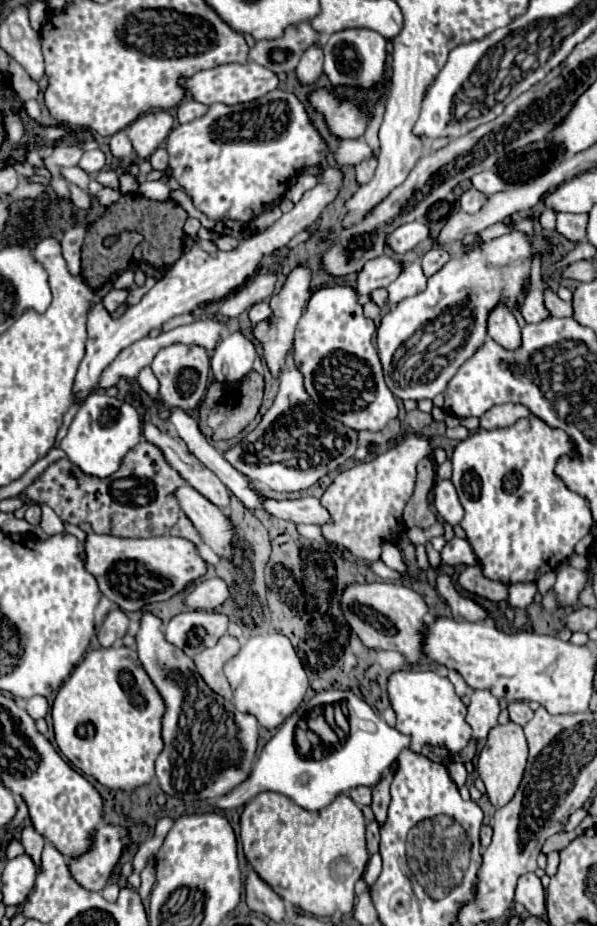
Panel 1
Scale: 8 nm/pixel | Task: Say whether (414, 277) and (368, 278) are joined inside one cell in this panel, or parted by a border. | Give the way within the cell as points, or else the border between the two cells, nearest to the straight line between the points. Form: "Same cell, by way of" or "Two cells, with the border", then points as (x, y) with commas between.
Two cells, with the border (386, 289), (392, 282), (394, 282), (394, 280), (396, 280), (396, 278), (398, 278), (398, 276), (400, 276), (400, 274), (402, 274), (402, 259)

